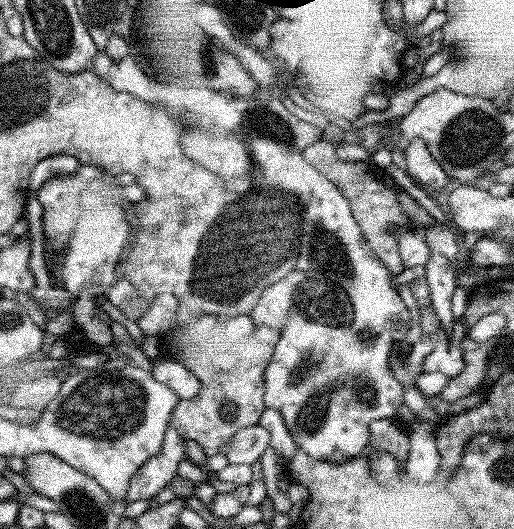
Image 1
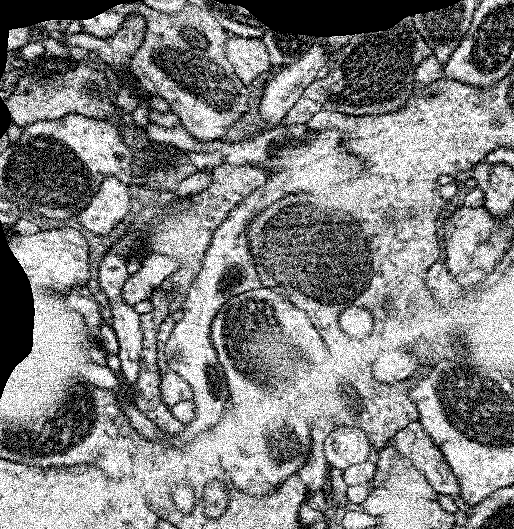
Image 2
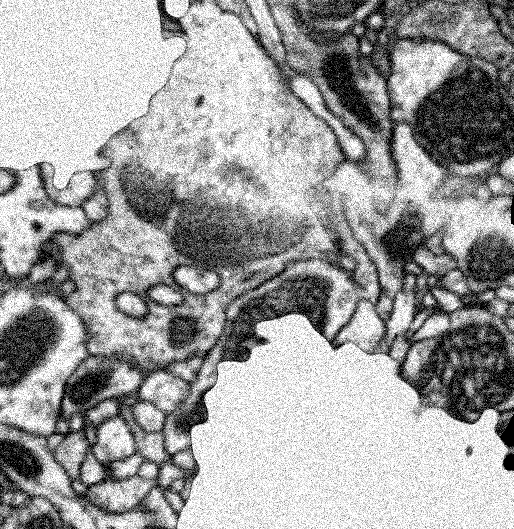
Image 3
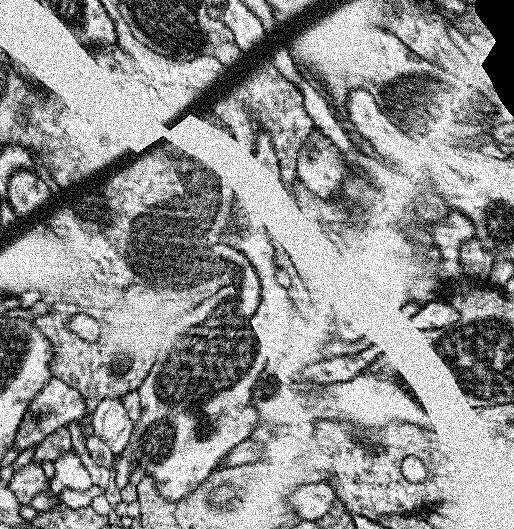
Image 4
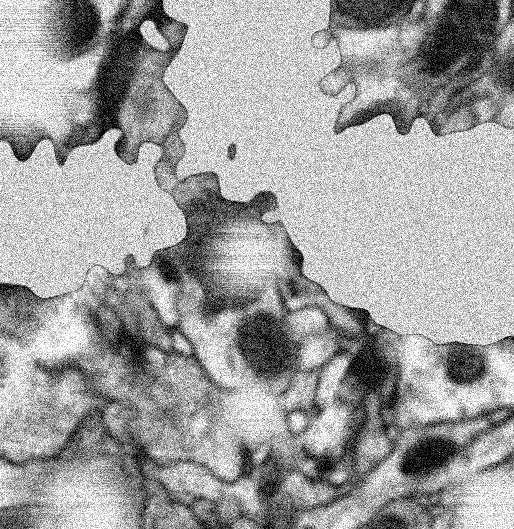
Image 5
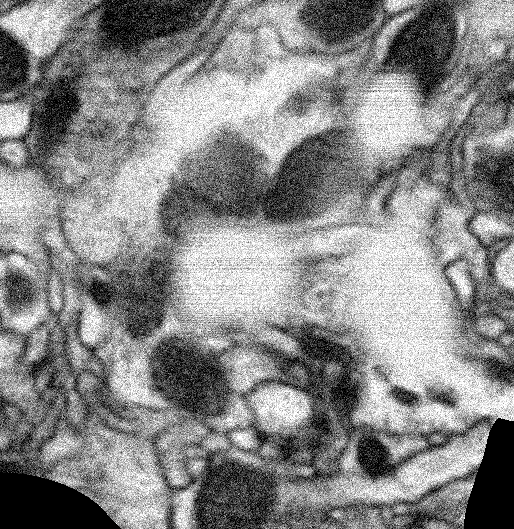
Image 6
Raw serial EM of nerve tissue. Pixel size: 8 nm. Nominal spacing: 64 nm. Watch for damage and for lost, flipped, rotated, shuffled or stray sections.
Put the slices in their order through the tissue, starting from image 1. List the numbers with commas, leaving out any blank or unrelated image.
1, 2, 4, 3, 5, 6

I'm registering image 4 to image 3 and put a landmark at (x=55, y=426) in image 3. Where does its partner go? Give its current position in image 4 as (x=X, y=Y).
(x=8, y=450)

